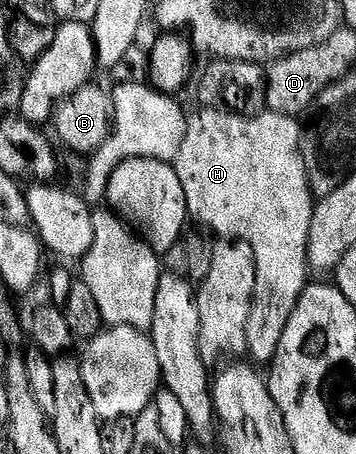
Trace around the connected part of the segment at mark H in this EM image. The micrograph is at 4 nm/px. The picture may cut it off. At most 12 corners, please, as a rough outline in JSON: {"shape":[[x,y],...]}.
{"shape":[[200,108],[187,211],[253,247],[246,356],[275,360],[309,284],[296,118]]}

